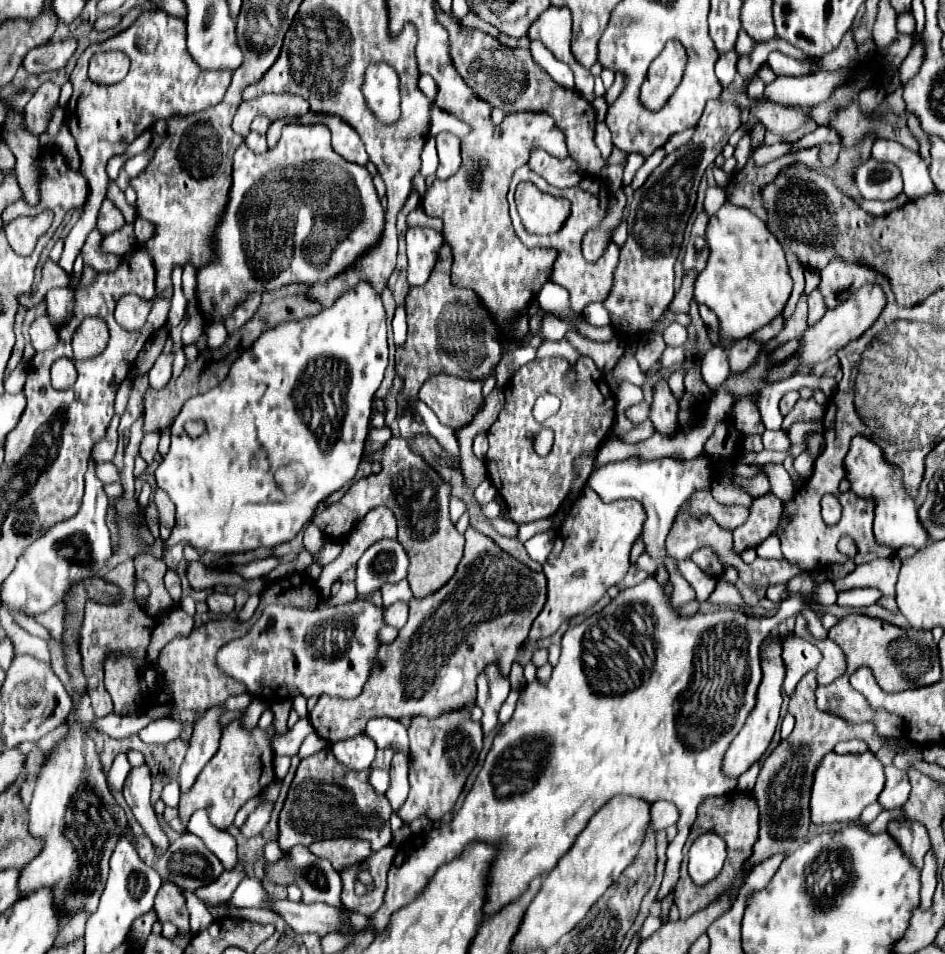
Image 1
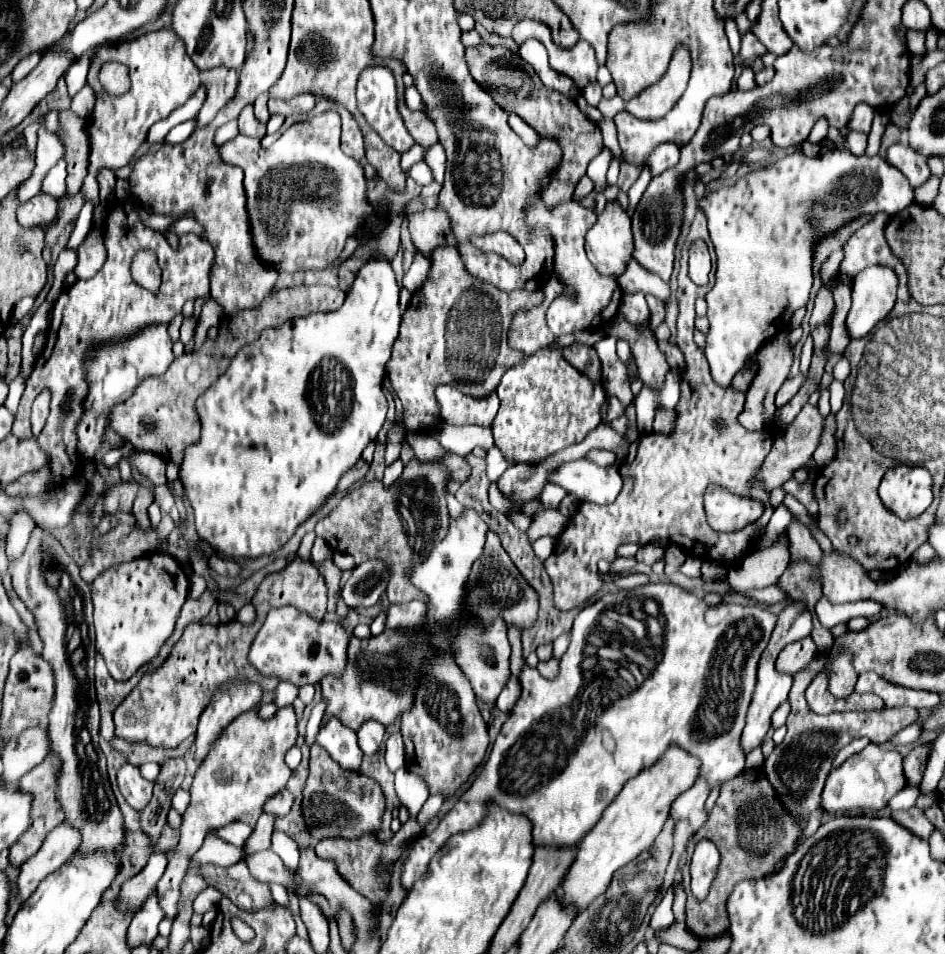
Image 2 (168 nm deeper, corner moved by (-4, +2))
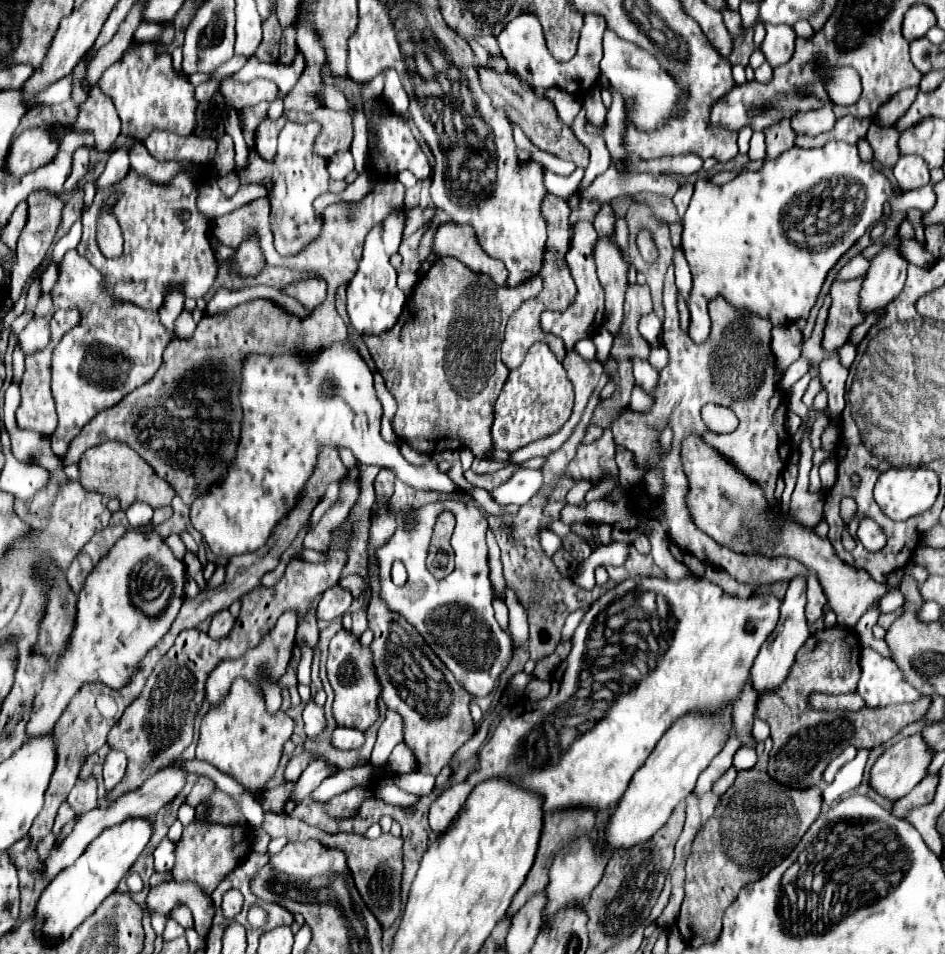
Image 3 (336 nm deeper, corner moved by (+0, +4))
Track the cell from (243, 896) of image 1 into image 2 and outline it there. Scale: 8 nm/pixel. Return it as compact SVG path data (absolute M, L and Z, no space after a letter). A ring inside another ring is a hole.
M207 887L203 889L193 903L193 911L195 913L207 913L209 909L213 909L213 905L219 905L219 899L223 899L223 893L217 891L215 887Z

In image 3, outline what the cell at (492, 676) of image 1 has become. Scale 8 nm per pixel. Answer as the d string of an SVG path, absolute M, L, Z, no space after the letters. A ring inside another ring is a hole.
M437 501L437 503L429 503L421 509L415 511L413 515L413 523L407 525L407 521L403 521L397 531L393 533L393 537L375 551L377 557L377 575L379 575L379 597L381 601L385 601L385 605L399 613L401 617L407 617L407 621L411 621L411 625L415 625L415 629L419 631L419 635L427 641L427 645L433 649L433 653L445 663L445 667L455 675L455 679L473 695L473 697L487 697L491 693L491 689L495 687L497 677L507 669L509 661L511 661L511 637L507 635L507 631L503 631L499 627L499 623L493 617L493 591L491 591L491 581L487 577L489 567L487 567L487 545L485 545L485 531L487 531L487 519L485 515L469 501L463 503L449 503L449 501ZM441 511L451 511L457 519L453 537L451 537L451 547L455 551L455 569L449 577L445 579L435 579L425 565L427 559L427 541L431 541L431 531L433 525L439 517ZM399 559L403 561L409 579L403 587L397 587L391 583L391 565L393 561Z

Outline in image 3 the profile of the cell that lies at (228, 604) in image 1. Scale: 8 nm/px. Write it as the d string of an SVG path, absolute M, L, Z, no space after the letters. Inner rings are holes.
M221 611L217 615L213 615L211 627L209 627L209 637L211 639L223 639L229 635L229 631L233 629L235 617L229 611Z

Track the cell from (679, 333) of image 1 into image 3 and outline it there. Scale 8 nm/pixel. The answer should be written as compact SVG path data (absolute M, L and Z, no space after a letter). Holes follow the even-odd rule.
M649 313L639 319L639 333L647 339L651 347L657 347L661 343L661 321L655 313Z

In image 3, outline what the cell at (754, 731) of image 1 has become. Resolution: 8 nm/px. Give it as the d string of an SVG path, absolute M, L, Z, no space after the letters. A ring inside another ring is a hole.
M799 575L789 581L789 589L787 589L787 593L783 597L783 605L781 605L779 623L773 629L773 633L767 637L767 641L761 645L755 665L751 667L751 681L759 693L765 689L775 689L785 681L785 677L795 661L795 653L801 649L801 645L809 637L809 625L805 619L805 591L807 591L807 577Z

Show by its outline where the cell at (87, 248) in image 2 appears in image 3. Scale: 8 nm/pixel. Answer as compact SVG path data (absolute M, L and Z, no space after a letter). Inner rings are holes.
M67 251L61 259L51 299L53 309L49 315L59 309L79 309L81 313L79 325L65 333L51 359L51 387L59 415L51 447L55 455L61 455L95 413L117 405L121 397L145 385L155 375L173 335L165 329L157 311L141 309L131 301L117 301L103 287L103 275L77 251Z

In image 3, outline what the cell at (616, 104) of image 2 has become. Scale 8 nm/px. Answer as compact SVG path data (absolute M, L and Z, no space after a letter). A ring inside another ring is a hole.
M593 87L585 99L583 99L583 107L585 107L585 113L587 113L587 121L595 127L603 127L605 125L605 115L607 115L607 109L601 101L601 91L599 87Z

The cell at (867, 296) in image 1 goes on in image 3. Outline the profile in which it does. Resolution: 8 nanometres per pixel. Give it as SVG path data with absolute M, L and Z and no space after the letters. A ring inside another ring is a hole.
M897 243L885 245L885 247L871 259L871 267L869 267L867 275L865 275L863 289L861 289L861 309L863 309L867 315L873 313L875 309L885 307L887 303L891 303L891 301L901 293L903 283L905 283L905 277L907 277L907 265L909 265L909 261L901 255Z

